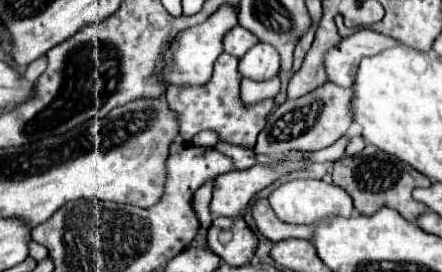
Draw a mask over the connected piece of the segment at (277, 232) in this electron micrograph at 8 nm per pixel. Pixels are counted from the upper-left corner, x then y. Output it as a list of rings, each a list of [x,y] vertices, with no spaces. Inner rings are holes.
[[[256,199],[250,213],[256,223],[256,229],[272,243],[276,243],[280,239],[290,239],[290,237],[308,239],[312,235],[312,225],[286,225],[286,223],[282,223],[274,215],[274,211],[270,209],[266,199]]]

